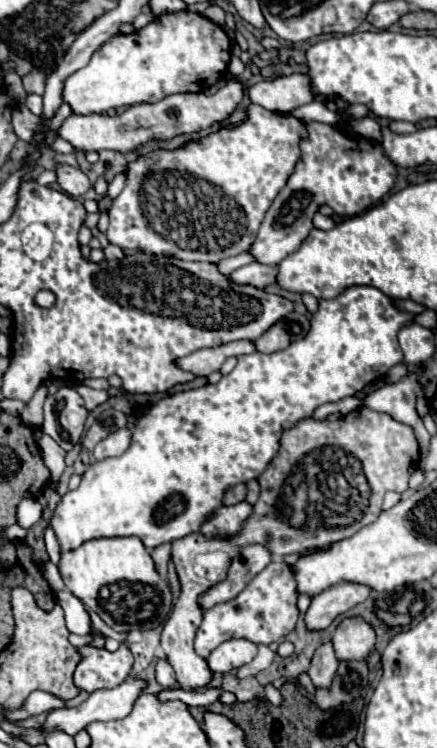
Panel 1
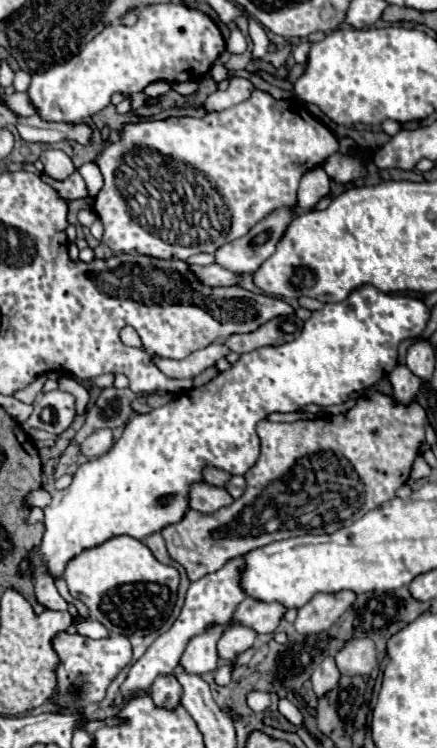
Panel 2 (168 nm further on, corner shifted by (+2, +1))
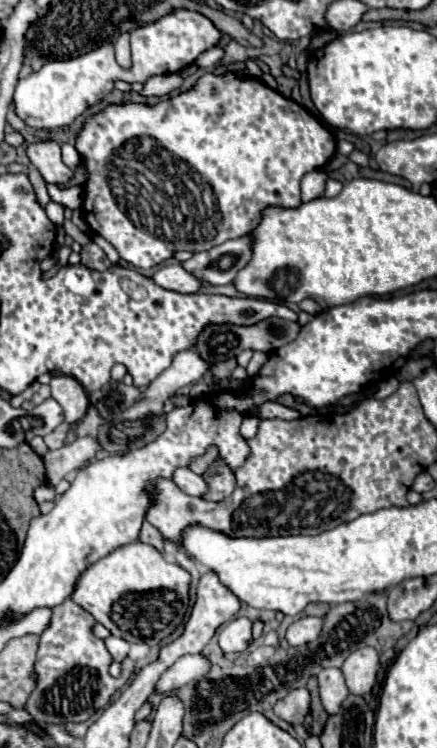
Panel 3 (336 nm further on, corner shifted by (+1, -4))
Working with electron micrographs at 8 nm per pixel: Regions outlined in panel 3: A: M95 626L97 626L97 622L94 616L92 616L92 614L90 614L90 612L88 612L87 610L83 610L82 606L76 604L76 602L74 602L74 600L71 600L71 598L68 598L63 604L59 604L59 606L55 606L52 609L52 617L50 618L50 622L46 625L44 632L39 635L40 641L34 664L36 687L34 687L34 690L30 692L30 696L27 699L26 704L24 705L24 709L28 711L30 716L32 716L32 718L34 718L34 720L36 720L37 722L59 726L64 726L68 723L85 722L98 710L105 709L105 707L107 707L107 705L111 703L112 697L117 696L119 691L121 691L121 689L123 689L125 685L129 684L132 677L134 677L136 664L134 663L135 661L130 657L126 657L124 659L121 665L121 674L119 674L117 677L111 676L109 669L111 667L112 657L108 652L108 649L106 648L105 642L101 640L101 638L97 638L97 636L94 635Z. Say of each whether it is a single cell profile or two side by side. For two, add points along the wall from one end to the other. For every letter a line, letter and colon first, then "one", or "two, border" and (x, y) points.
A: one

